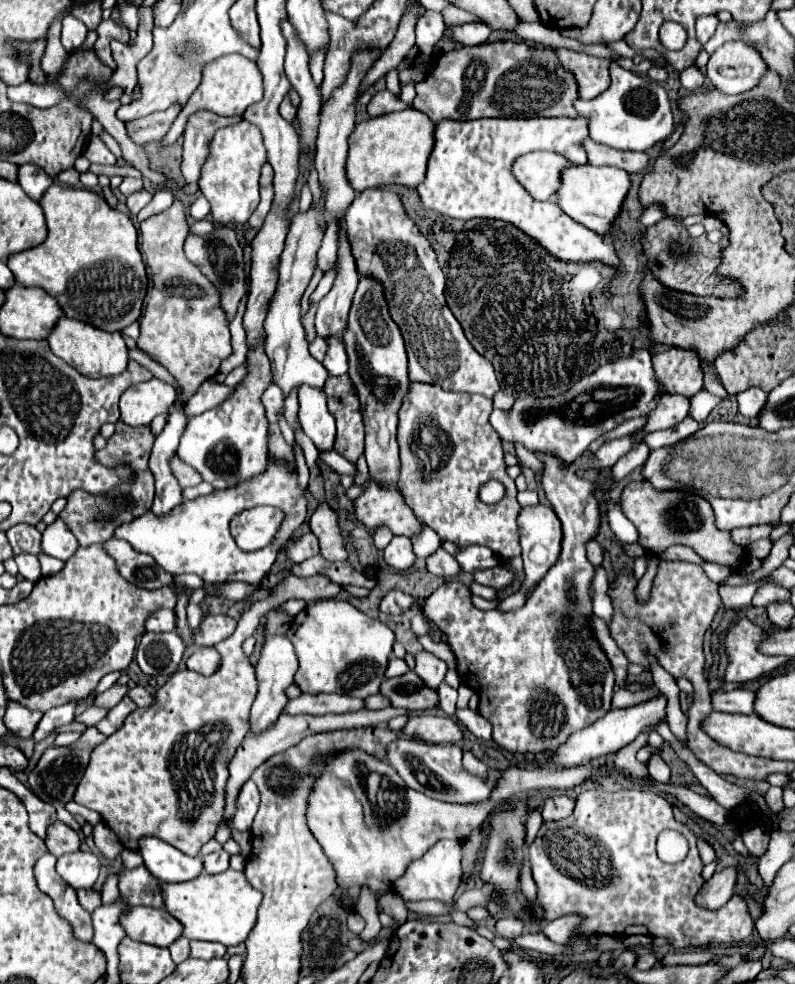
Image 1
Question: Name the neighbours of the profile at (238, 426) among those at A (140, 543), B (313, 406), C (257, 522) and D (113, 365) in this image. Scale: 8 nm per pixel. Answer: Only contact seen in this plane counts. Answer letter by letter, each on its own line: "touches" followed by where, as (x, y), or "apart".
A: touches (243, 481)
B: apart
C: apart
D: apart

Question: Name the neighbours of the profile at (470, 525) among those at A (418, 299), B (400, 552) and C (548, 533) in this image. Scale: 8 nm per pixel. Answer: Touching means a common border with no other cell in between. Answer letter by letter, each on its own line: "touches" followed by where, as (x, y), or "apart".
A: touches (451, 390)
B: apart
C: touches (518, 531)

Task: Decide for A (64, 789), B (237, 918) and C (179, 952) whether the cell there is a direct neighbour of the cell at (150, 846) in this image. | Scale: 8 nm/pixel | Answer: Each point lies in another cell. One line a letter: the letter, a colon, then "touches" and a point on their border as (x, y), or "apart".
A: apart
B: touches (181, 881)
C: apart

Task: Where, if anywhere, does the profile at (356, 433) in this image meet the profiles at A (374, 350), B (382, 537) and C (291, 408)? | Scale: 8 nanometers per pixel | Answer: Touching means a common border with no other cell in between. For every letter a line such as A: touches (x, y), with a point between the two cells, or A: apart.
A: touches (362, 422)
B: apart
C: apart

